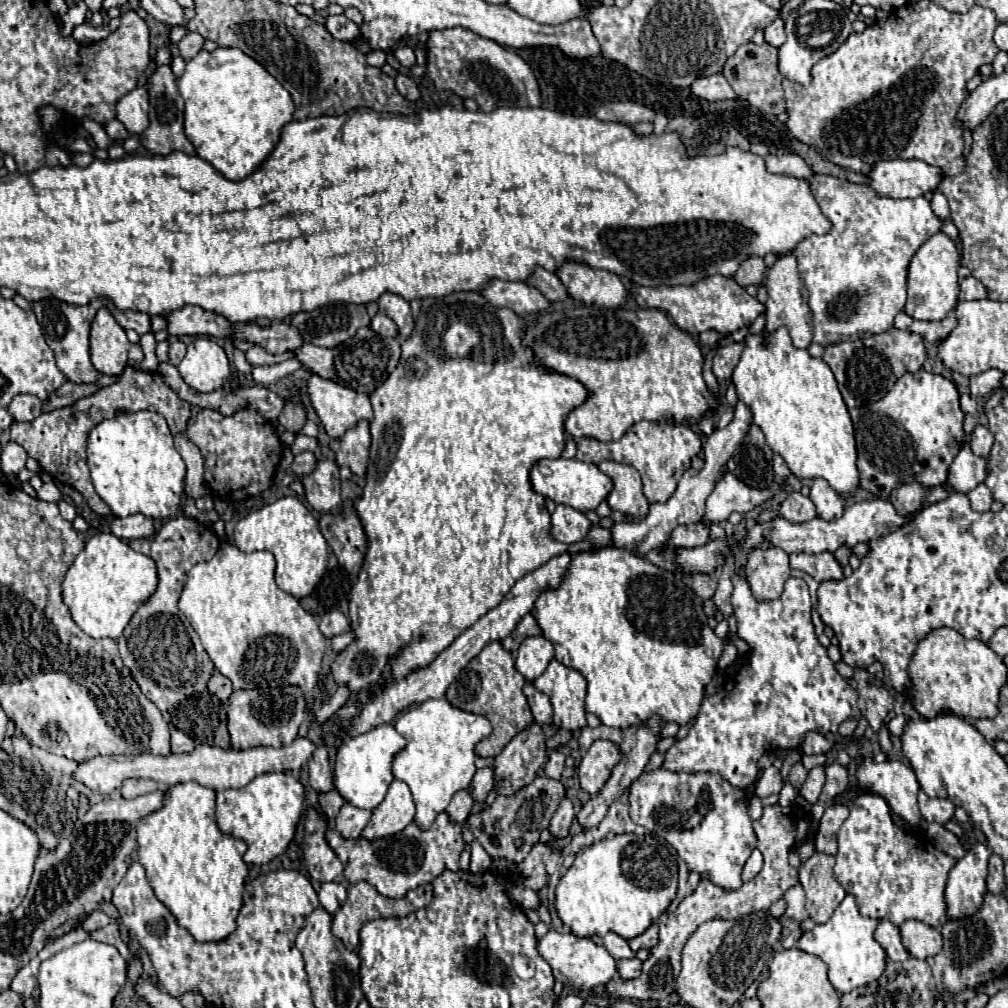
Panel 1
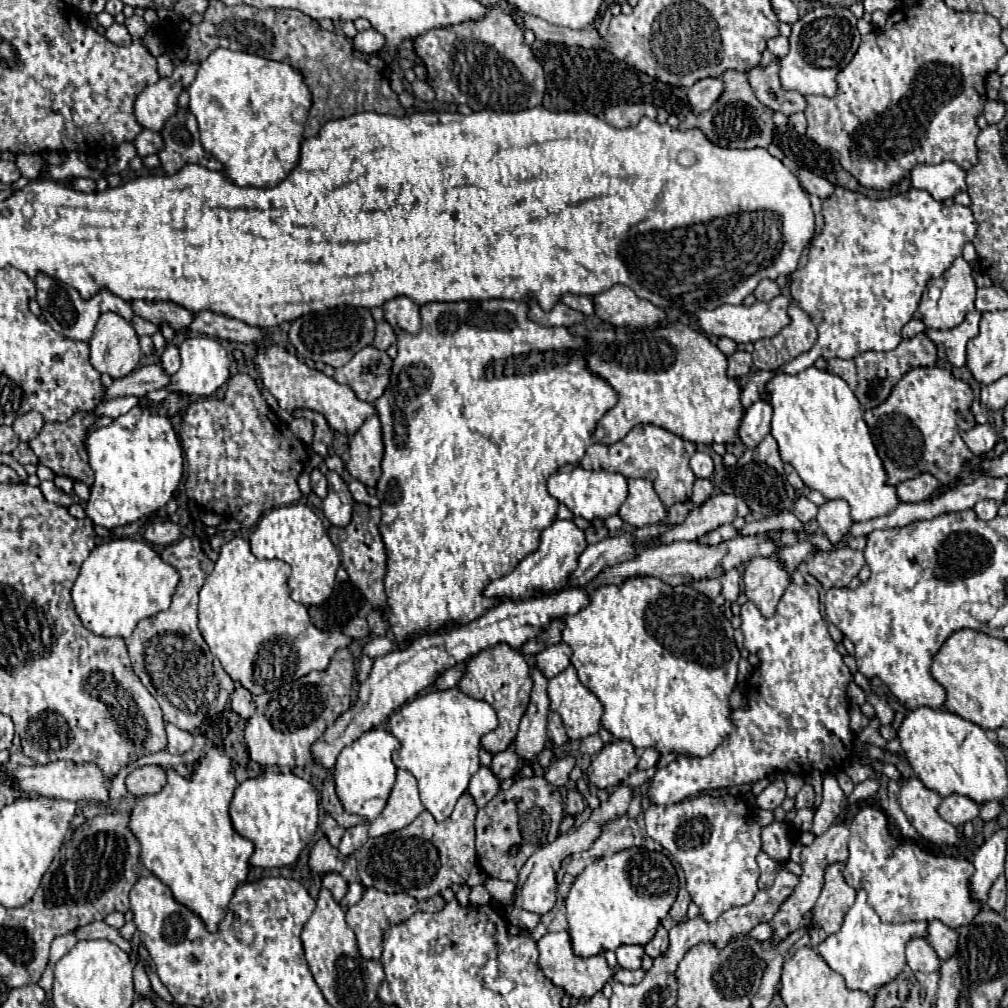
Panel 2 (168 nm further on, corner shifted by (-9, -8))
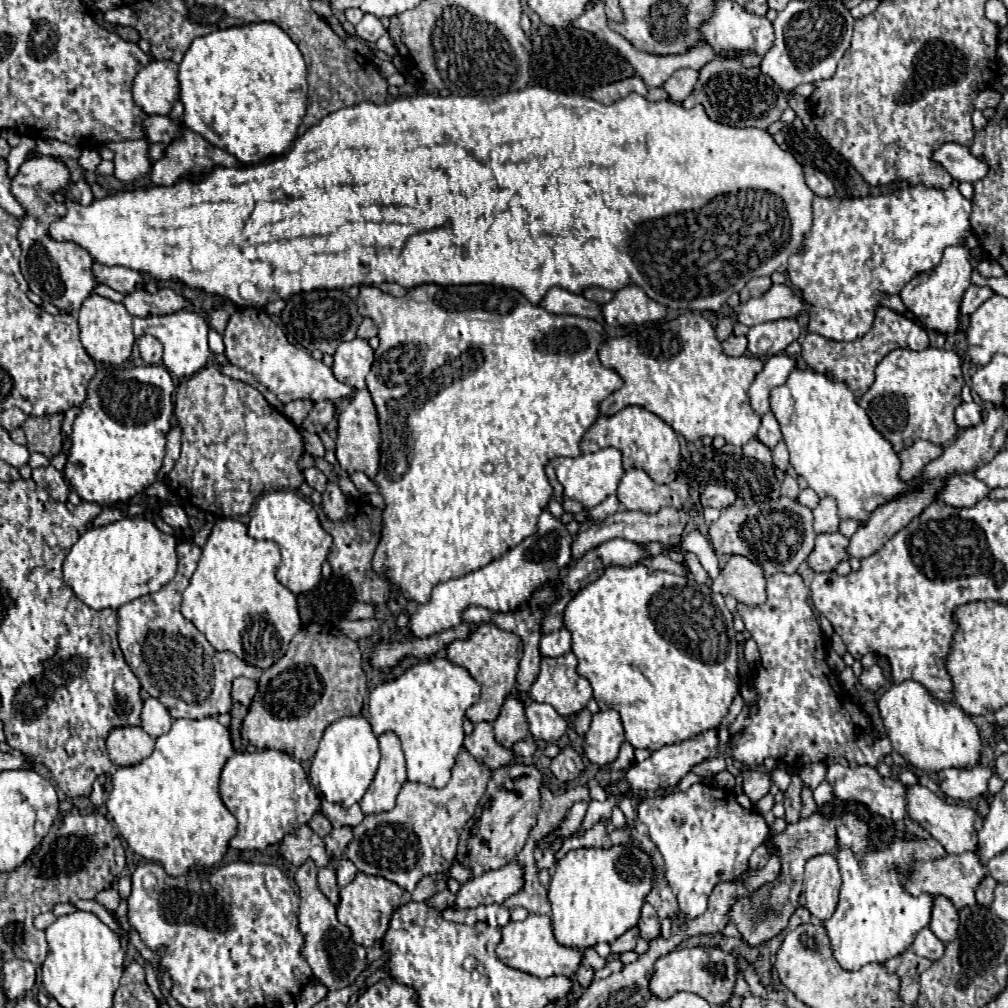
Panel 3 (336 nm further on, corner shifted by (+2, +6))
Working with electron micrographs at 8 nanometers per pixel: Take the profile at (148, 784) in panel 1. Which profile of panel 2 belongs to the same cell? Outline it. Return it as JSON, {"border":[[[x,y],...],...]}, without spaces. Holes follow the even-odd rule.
{"border":[[[143,766],[133,770],[127,780],[125,786],[133,796],[143,796],[143,794],[157,794],[163,786],[165,786],[165,770],[161,766]]]}

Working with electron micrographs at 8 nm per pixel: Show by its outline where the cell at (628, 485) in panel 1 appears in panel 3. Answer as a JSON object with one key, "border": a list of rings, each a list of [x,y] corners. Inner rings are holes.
{"border":[[[628,470],[618,486],[618,500],[626,510],[640,510],[656,514],[664,506],[682,508],[688,504],[690,492],[684,476],[678,476],[670,484],[656,484],[644,470]]]}

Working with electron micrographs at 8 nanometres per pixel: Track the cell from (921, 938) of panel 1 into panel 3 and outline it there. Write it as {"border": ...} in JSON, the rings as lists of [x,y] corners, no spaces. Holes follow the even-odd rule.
{"border":[[[944,896],[934,898],[932,906],[932,920],[930,920],[930,930],[938,940],[944,944],[954,940],[958,928],[958,910],[952,906],[952,902]]]}

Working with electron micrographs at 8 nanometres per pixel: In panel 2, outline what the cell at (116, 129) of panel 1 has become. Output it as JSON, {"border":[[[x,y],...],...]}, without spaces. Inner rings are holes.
{"border":[[[143,130],[135,140],[133,140],[137,154],[139,156],[149,156],[149,154],[157,154],[163,148],[163,138],[159,132],[153,130]]]}

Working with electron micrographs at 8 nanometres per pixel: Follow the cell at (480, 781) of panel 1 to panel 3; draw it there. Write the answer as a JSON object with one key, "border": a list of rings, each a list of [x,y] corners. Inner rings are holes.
{"border":[[[508,696],[492,726],[496,742],[504,748],[510,748],[514,742],[526,738],[528,724],[524,718],[524,704],[516,696]]]}

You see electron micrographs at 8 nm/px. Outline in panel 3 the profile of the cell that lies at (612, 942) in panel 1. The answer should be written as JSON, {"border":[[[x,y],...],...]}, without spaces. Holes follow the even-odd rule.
{"border":[[[630,928],[628,932],[624,932],[622,936],[618,936],[618,938],[610,944],[610,950],[612,950],[612,954],[622,954],[622,952],[634,950],[636,940],[638,940],[638,928]]]}

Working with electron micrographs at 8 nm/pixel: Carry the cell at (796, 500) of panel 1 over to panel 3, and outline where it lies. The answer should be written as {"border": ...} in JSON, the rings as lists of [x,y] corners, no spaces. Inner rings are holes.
{"border":[[[786,476],[786,478],[784,478],[784,482],[782,482],[782,494],[788,496],[788,498],[792,498],[792,500],[798,498],[800,488],[798,488],[796,478],[792,478],[792,476]]]}

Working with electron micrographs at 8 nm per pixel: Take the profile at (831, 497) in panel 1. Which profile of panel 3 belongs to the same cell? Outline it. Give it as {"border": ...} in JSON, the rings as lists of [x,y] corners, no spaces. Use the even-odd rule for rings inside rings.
{"border":[[[826,496],[818,502],[818,506],[812,510],[814,514],[814,532],[838,532],[838,514],[836,514],[836,500]]]}

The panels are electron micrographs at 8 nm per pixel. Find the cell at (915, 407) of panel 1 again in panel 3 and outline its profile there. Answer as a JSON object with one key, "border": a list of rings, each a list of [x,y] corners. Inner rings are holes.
{"border":[[[896,348],[876,366],[876,380],[858,400],[858,406],[866,410],[874,428],[892,444],[896,452],[910,448],[918,438],[944,446],[958,434],[954,410],[962,404],[962,386],[964,378],[956,352],[938,348],[926,348],[920,352]]]}

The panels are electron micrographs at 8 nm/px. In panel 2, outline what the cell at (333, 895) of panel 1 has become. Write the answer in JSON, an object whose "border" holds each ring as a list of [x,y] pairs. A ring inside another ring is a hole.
{"border":[[[359,882],[349,884],[349,892],[347,892],[345,898],[343,898],[343,908],[349,908],[349,906],[357,904],[357,902],[361,900],[361,896],[363,896],[363,886],[361,886]]]}

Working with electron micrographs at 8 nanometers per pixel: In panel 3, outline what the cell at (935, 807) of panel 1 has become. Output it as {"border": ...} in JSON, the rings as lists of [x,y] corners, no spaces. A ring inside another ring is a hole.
{"border":[[[978,764],[972,770],[948,768],[938,774],[938,786],[946,796],[958,802],[968,802],[986,792],[990,776],[992,776],[992,770],[982,764]]]}

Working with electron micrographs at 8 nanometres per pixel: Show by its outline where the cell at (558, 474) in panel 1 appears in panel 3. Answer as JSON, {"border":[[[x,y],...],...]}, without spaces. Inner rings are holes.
{"border":[[[604,448],[594,454],[580,454],[576,458],[556,458],[556,476],[564,488],[564,496],[580,502],[584,508],[594,508],[610,494],[616,494],[622,474],[622,456],[616,448]]]}

